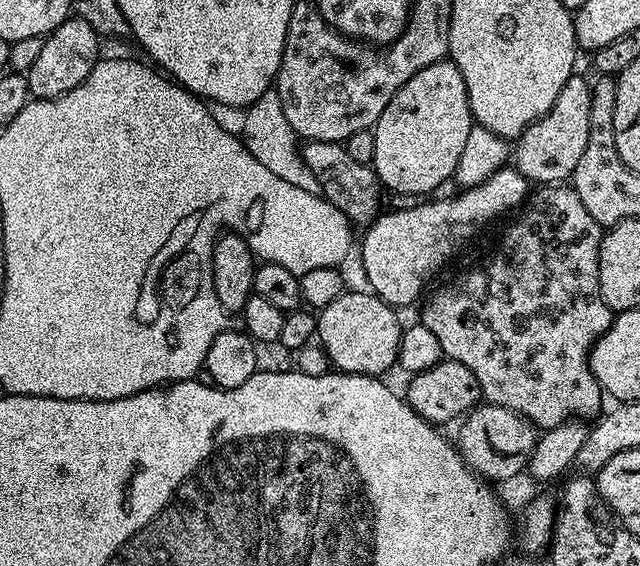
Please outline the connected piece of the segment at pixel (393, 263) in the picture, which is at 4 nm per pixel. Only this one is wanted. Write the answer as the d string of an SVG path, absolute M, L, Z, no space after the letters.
M506 165L501 171L482 181L482 185L461 190L459 193L461 195L452 195L449 199L432 197L427 201L416 201L413 202L416 203L413 207L404 207L401 211L385 210L367 224L365 231L368 232L361 243L359 240L358 251L360 247L360 263L364 266L364 275L369 283L367 286L372 294L397 309L410 306L416 298L419 300L425 294L424 286L439 273L440 266L455 253L456 246L463 239L471 237L472 227L482 226L487 219L498 218L511 207L519 208L530 194L530 183L515 166Z

